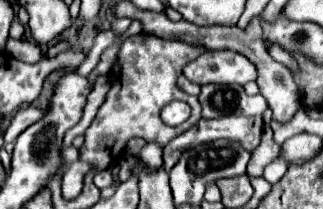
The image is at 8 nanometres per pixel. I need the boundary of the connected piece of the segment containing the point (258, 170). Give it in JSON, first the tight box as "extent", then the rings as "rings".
{"extent":[248,126,280,178],"rings":[[[266,126],[264,128],[264,136],[262,136],[262,142],[260,142],[260,148],[252,154],[250,158],[250,164],[248,164],[248,176],[252,178],[258,178],[262,176],[262,170],[266,168],[266,164],[276,158],[276,154],[280,152],[280,146],[272,140],[272,128]]]}

